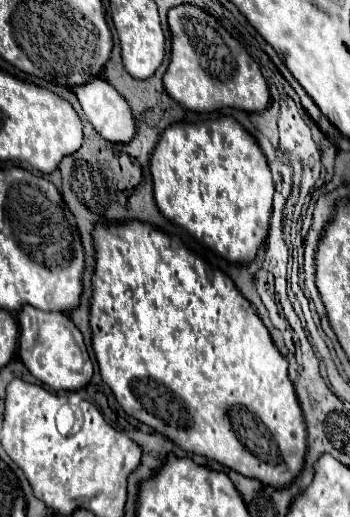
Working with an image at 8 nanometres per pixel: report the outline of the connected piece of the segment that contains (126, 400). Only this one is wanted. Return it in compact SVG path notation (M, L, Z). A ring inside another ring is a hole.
M128 221L128 223L100 223L94 227L94 251L96 251L96 267L92 275L92 301L90 301L90 329L92 329L92 343L94 353L98 359L98 367L102 373L104 383L116 395L120 407L126 415L146 423L160 435L168 437L184 451L204 455L208 459L218 461L224 467L234 469L236 473L258 479L272 487L286 487L302 469L304 455L306 455L306 427L302 419L302 411L298 409L298 399L288 377L288 363L274 347L268 329L264 327L262 319L256 315L252 303L236 289L232 279L208 265L204 259L192 253L182 245L182 241L172 241L170 235L158 231L156 227L142 223L142 221Z

